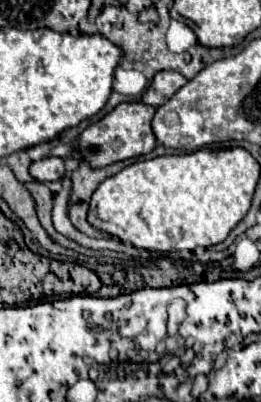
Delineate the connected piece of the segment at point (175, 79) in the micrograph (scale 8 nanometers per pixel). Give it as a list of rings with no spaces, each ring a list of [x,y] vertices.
[[[160,72],[154,76],[146,92],[142,94],[142,102],[154,108],[168,102],[188,80],[180,72]]]

